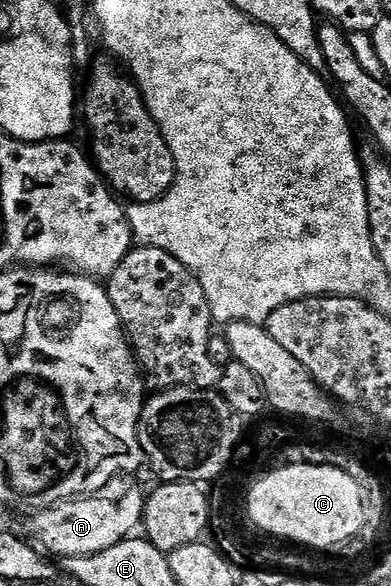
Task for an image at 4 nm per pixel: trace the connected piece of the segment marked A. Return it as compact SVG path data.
M115 479L99 495L58 503L37 511L30 522L30 530L41 547L53 557L75 558L95 555L131 537L141 525L145 506L145 491L132 484L131 479Z

